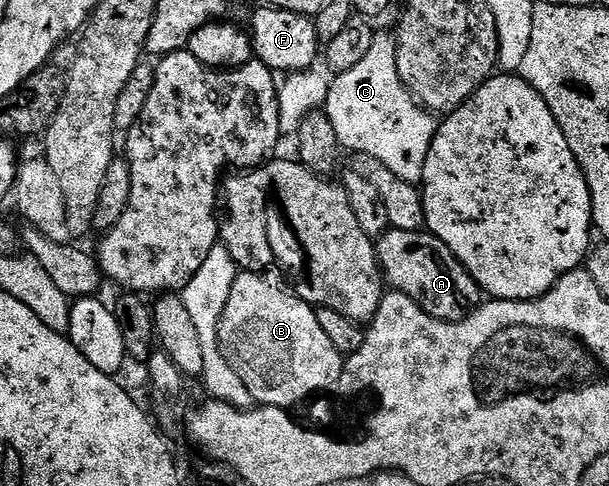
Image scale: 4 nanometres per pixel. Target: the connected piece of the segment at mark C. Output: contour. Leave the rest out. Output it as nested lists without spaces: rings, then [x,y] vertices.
[[[375,34],[372,49],[368,49],[364,61],[360,61],[356,69],[333,76],[324,110],[345,150],[347,147],[354,155],[368,153],[368,157],[376,157],[376,161],[388,165],[400,181],[421,184],[424,161],[434,139],[436,119],[420,106],[400,81],[398,44],[393,34]]]

